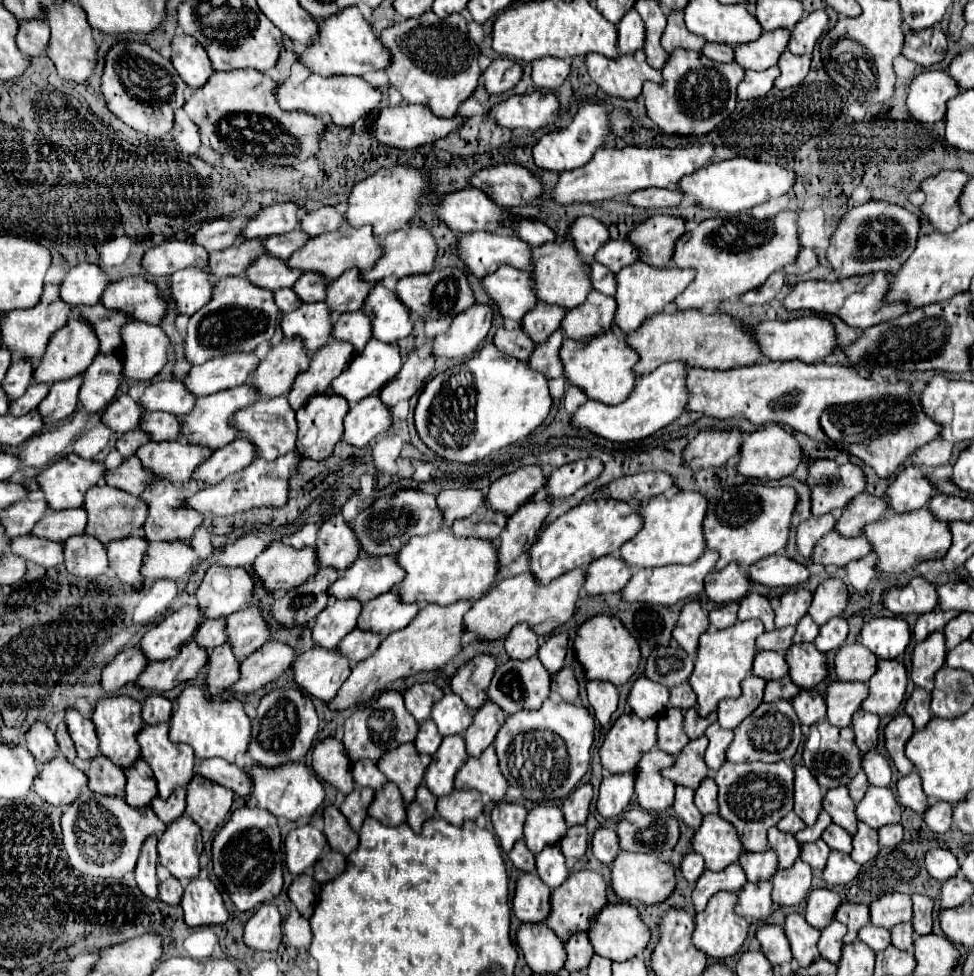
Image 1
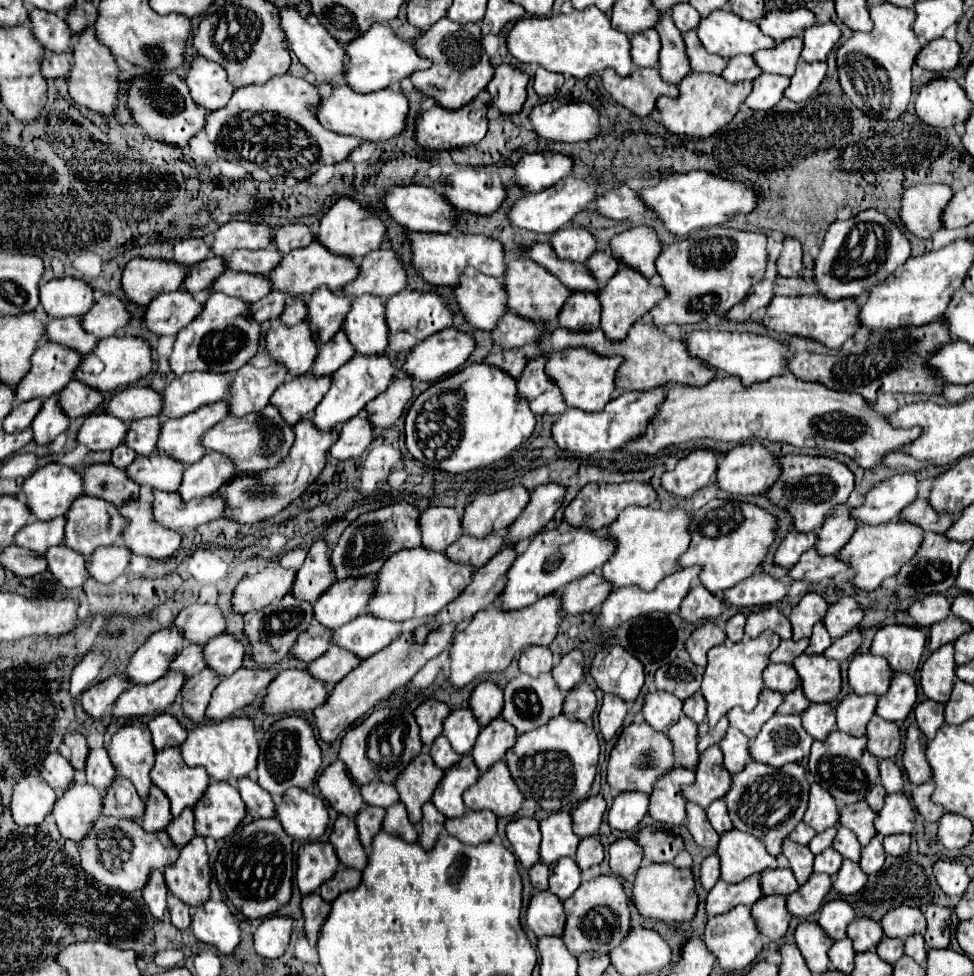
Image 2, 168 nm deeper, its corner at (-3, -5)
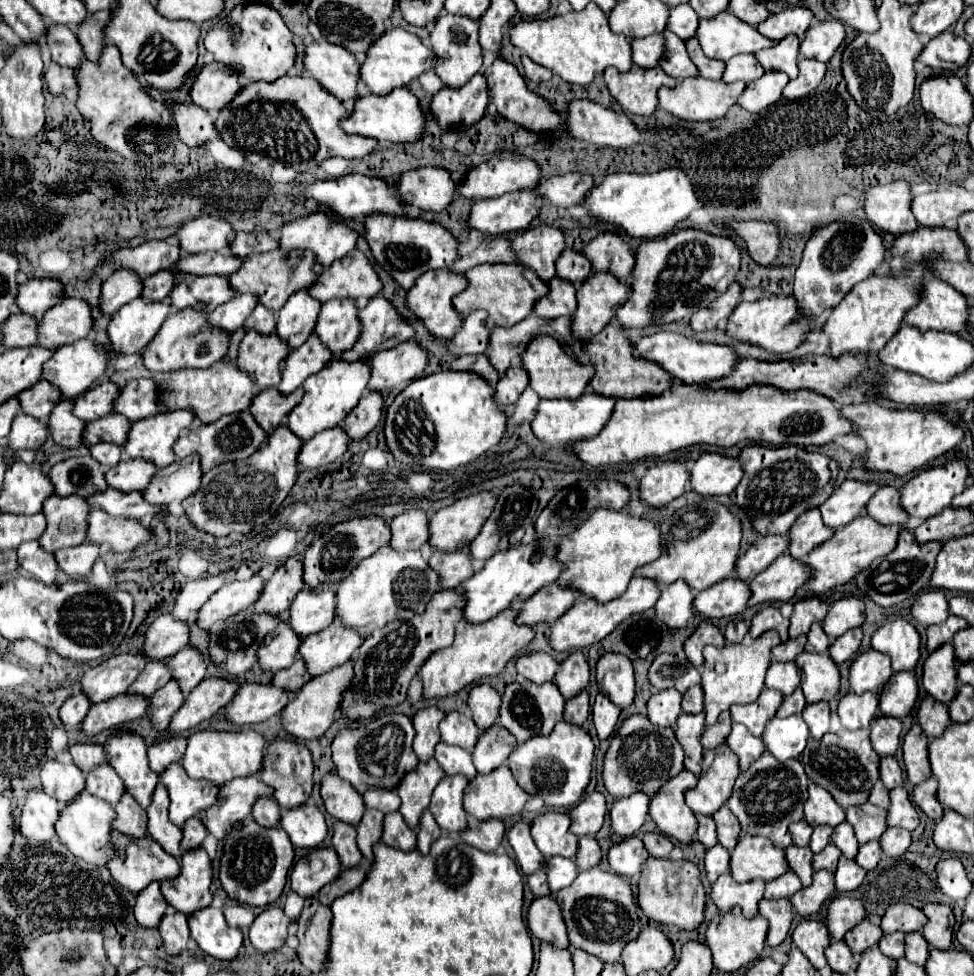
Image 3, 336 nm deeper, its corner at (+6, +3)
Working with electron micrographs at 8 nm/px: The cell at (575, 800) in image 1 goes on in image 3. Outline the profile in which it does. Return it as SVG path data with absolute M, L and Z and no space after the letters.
M591 792L571 808L571 832L575 836L595 834L605 820L607 804L601 792Z

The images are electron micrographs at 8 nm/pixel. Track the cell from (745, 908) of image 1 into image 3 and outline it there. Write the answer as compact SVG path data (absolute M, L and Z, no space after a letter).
M761 900L759 914L769 922L767 932L767 946L777 946L785 940L791 928L791 902L789 900Z

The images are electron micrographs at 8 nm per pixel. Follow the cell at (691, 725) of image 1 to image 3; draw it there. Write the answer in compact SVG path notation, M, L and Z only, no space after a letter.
M723 712L723 714L719 716L717 724L705 728L705 732L703 732L703 736L701 736L703 748L715 748L717 744L723 744L725 738L727 738L727 734L731 732L731 724L733 724L733 722L731 722L729 712Z

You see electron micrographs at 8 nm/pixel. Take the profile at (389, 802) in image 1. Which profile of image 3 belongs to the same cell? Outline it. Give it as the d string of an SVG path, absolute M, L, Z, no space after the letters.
M391 812L383 818L383 836L381 840L397 850L413 850L417 844L417 832L411 830L399 812Z

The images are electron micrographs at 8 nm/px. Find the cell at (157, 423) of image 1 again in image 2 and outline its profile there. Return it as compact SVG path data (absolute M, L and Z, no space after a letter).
M158 416L134 420L128 424L128 432L124 436L124 444L138 454L150 454L156 450L160 420Z

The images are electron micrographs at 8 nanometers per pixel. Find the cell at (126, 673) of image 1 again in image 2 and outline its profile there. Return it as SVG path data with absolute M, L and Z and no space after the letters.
M114 674L112 678L100 682L98 686L92 686L82 692L82 696L80 696L82 710L94 720L102 718L102 714L106 714L110 710L114 700L124 690L126 690L126 684L122 684L122 680L118 680L118 674Z

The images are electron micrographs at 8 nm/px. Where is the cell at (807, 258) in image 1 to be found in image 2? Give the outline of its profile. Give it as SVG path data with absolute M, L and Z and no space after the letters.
M784 238L784 248L776 260L780 276L796 276L802 268L802 248L796 238Z

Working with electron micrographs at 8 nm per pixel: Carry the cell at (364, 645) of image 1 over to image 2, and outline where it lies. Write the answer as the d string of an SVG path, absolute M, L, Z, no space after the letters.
M328 648L320 658L308 664L306 670L312 678L324 682L326 686L332 686L342 680L342 676L352 672L358 662L360 660L354 660L350 652L342 652L342 648Z

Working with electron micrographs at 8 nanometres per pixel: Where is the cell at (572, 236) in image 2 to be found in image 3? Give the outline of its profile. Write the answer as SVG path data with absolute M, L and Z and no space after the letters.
M539 224L525 230L523 236L515 236L513 250L519 254L519 264L531 266L543 280L551 280L557 256L565 250L565 234L555 226Z

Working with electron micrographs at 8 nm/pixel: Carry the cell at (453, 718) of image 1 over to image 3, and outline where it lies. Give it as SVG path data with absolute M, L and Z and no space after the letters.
M455 710L449 712L441 720L439 730L441 730L441 740L443 742L465 748L465 750L473 750L473 746L479 738L479 728L475 726L475 722L471 718L467 718L465 714L459 714Z

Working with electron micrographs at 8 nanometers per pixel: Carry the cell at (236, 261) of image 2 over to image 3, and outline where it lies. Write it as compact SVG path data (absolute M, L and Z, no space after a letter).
M203 252L203 254L183 256L175 268L181 274L197 274L197 276L221 274L221 276L229 276L229 272L237 272L237 266L241 266L241 260L237 260L237 256L233 256L233 254L223 256L221 252Z

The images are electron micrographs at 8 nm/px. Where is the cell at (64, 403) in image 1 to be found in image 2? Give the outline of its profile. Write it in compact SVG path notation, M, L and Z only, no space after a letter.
M54 396L46 398L42 404L42 410L32 422L32 432L34 432L34 442L36 444L50 444L58 434L66 432L70 420L58 412L58 404L54 404Z

